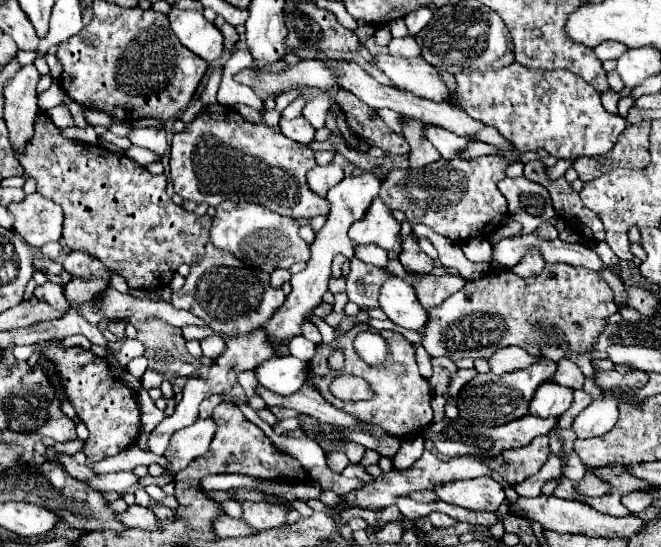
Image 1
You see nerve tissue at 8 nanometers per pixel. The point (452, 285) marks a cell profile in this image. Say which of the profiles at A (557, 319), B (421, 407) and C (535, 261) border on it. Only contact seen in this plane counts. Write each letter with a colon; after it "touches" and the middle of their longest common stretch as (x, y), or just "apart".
A: touches (448, 296)
B: apart
C: apart

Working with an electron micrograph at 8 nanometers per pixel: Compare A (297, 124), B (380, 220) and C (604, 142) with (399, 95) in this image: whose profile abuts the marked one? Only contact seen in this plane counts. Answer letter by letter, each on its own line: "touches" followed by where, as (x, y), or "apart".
A: apart
B: apart
C: touches (481, 122)

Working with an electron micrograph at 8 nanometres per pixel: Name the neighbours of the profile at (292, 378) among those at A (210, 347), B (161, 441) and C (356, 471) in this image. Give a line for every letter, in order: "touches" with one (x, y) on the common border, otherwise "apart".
A: apart
B: touches (264, 360)
C: apart

